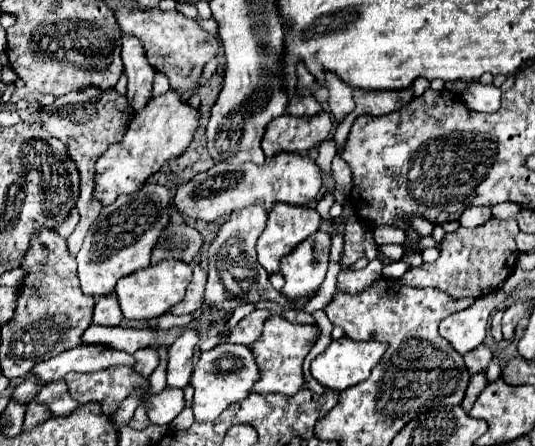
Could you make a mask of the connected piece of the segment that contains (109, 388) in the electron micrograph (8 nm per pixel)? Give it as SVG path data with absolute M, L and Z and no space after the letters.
M122 365L94 373L68 373L64 381L78 403L98 401L108 415L112 415L120 401L132 391L140 391L142 397L148 393L148 383L132 373L130 367Z

